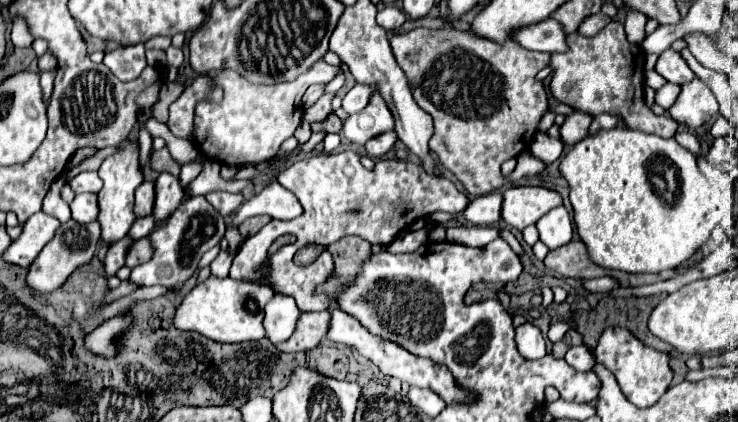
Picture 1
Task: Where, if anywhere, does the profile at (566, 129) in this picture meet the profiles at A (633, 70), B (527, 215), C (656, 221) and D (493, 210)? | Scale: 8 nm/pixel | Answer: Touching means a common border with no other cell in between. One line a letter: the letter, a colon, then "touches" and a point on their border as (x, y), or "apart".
A: touches (584, 113)
B: apart
C: touches (580, 139)
D: apart

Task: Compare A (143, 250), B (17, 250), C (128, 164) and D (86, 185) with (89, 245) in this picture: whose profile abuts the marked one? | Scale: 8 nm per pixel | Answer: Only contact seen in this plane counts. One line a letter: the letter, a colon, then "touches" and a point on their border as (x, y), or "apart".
A: apart
B: touches (43, 246)
C: touches (100, 229)
D: apart

